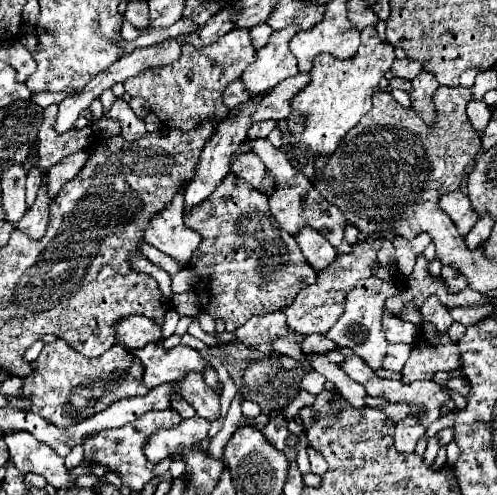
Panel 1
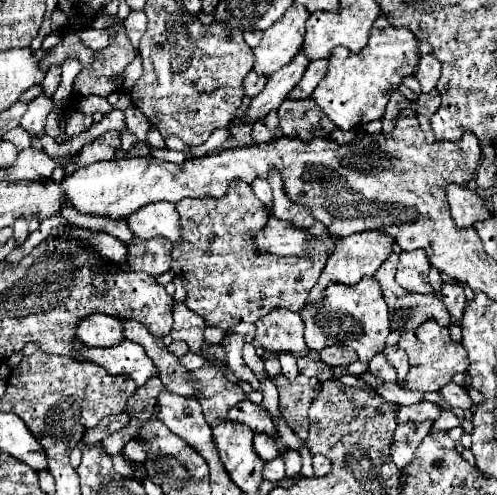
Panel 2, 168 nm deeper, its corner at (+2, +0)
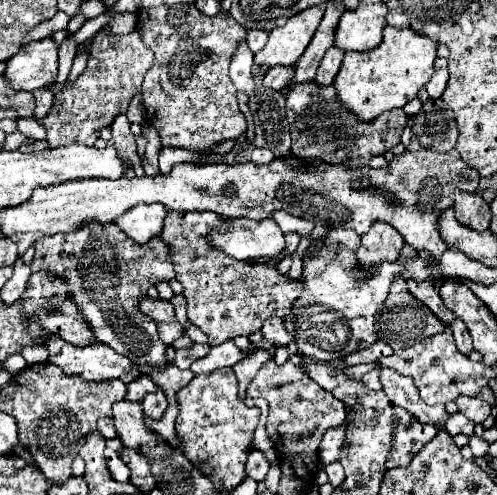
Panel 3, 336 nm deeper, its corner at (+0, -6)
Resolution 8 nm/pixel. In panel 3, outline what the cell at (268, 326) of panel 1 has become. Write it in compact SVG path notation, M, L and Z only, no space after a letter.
M279 316L267 318L265 324L263 324L263 328L261 328L261 332L263 332L263 336L265 336L265 340L267 340L269 344L287 346L287 344L293 340L293 336L287 334L287 330L285 330L285 326L283 326L283 320L281 320Z

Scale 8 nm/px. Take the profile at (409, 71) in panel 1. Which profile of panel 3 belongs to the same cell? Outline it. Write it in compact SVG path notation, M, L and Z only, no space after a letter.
M437 58L435 60L435 74L431 78L431 82L425 86L431 98L441 98L445 86L449 80L449 72L447 72L447 60L445 58Z

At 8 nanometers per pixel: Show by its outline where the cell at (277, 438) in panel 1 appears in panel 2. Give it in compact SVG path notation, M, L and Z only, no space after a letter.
M255 434L253 444L255 444L257 454L261 454L261 458L267 458L267 462L279 456L279 450L277 450L277 444L275 444L275 438L269 436L269 434Z

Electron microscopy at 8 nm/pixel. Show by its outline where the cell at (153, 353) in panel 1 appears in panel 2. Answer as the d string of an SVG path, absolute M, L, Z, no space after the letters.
M121 342L113 348L87 348L81 346L81 360L95 362L109 370L109 374L125 374L143 386L151 376L157 376L157 366L147 358L145 350L135 342Z

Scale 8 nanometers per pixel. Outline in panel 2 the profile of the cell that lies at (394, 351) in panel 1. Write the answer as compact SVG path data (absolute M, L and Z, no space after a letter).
M377 354L377 356L371 360L369 370L371 370L375 376L381 376L381 378L387 380L387 382L397 382L397 372L395 372L395 368L387 362L385 354Z

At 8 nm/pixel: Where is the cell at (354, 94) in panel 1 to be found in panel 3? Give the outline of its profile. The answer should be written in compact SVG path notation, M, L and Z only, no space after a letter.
M385 26L383 42L377 48L367 52L345 52L339 76L335 78L335 88L343 106L351 108L361 120L373 120L387 110L403 108L417 96L419 88L431 80L437 46L435 40L421 36L411 28Z

